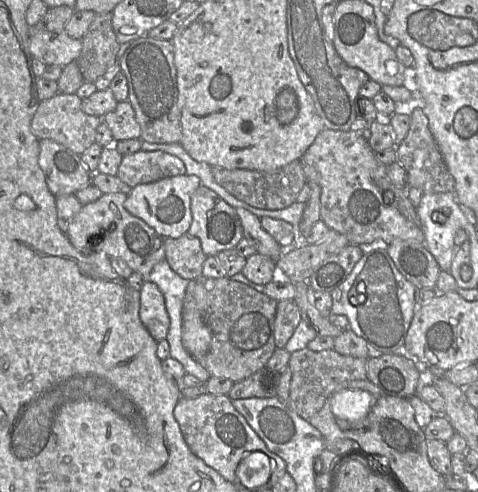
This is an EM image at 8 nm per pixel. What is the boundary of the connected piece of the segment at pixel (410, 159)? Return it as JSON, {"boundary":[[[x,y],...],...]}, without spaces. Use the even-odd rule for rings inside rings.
{"boundary":[[[416,108],[410,115],[410,128],[405,138],[395,147],[397,161],[406,171],[407,186],[416,187],[423,193],[454,193],[455,179],[450,173],[430,129],[427,116]]]}

